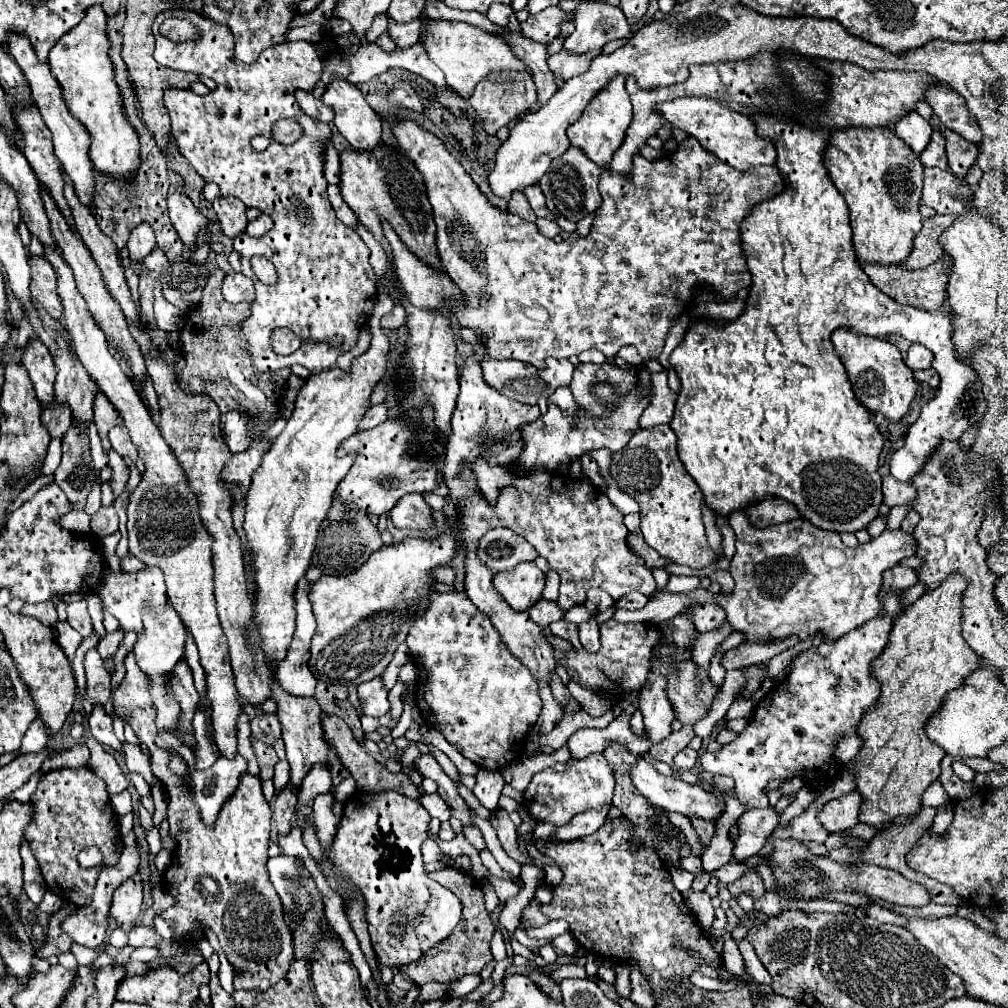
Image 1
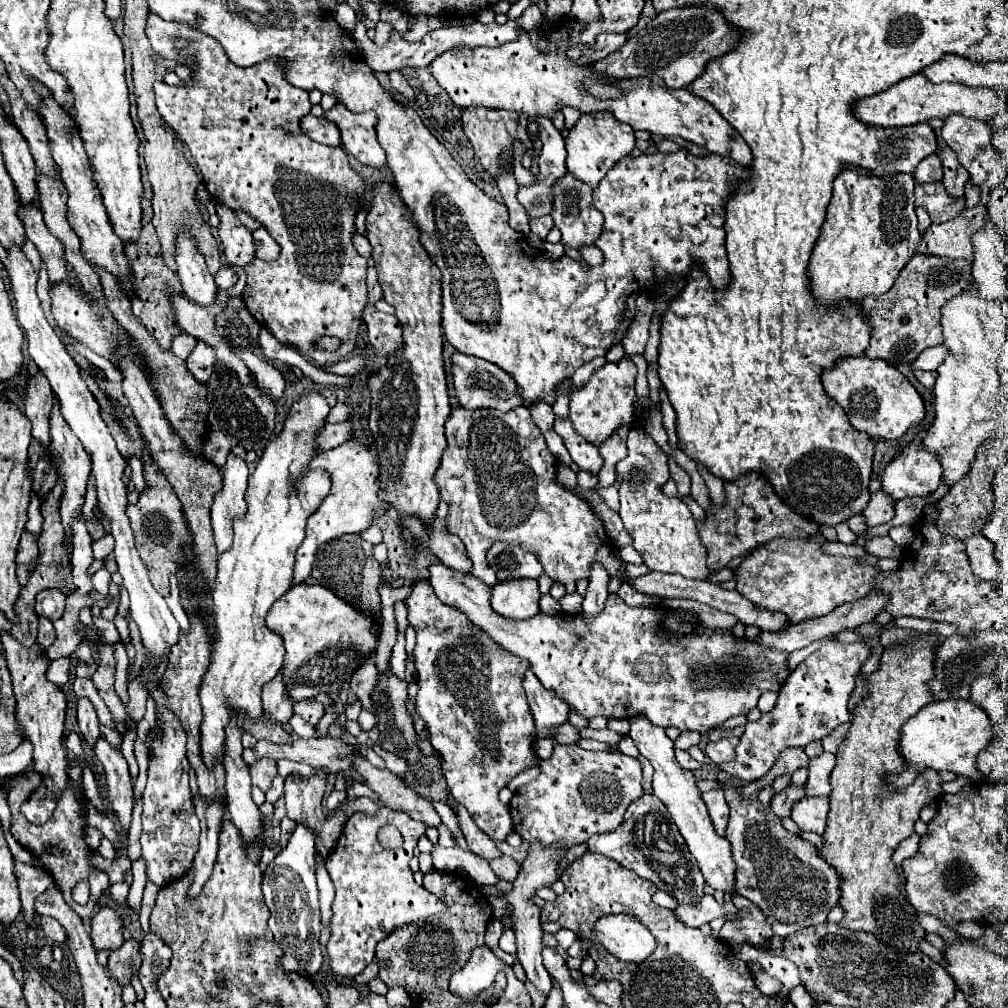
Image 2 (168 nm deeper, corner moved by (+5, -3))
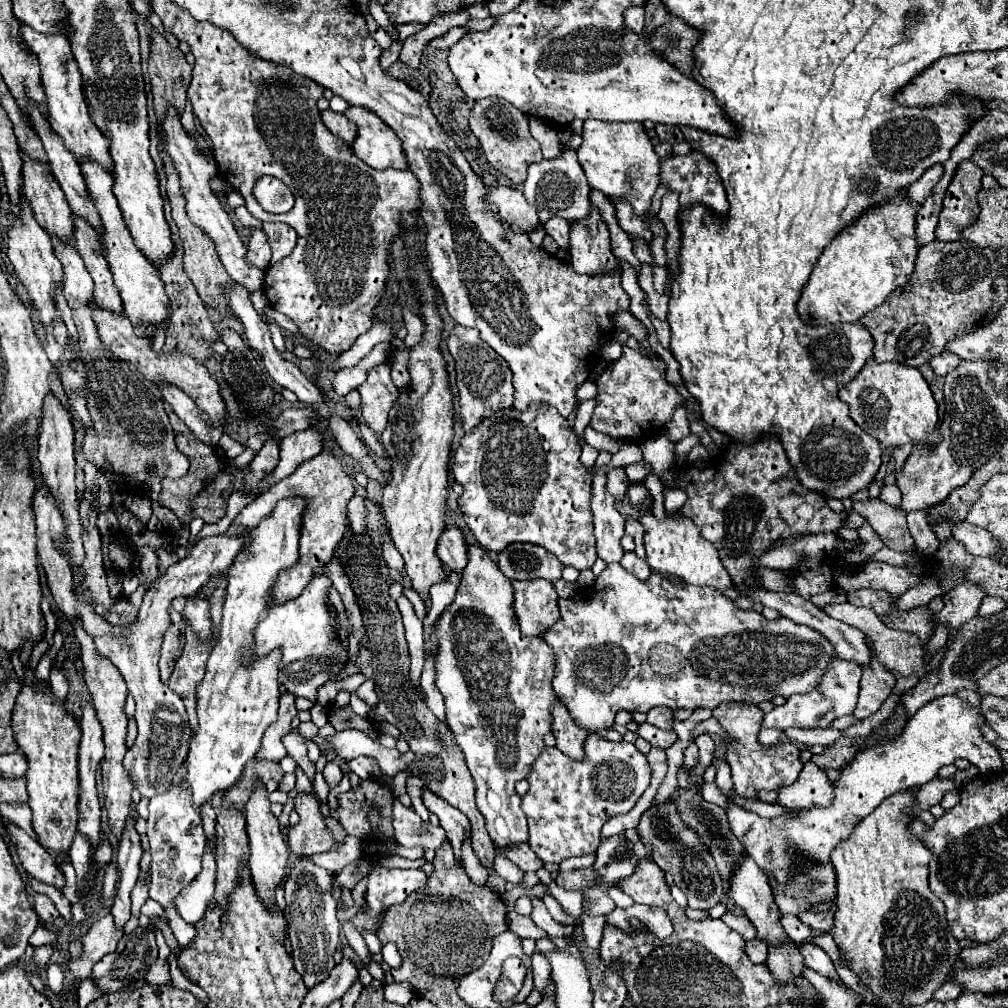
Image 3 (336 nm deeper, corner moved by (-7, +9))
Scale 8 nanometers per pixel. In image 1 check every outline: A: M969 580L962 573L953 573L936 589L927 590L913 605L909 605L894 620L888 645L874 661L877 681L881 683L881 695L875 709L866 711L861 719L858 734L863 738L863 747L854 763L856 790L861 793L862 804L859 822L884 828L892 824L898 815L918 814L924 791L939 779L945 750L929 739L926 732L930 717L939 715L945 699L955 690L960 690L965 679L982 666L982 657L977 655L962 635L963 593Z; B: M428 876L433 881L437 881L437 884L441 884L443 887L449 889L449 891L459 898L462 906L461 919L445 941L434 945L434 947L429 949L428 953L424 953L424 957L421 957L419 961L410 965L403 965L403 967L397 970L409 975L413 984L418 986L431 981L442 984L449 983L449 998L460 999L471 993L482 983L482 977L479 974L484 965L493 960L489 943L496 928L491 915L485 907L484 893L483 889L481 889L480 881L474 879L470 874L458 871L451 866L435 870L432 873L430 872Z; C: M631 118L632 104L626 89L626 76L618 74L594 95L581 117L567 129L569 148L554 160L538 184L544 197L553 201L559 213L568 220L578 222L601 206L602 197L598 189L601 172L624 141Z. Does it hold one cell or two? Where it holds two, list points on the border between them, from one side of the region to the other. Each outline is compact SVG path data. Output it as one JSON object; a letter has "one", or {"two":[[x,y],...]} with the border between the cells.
{"A":"one","B":{"two":[[478,974],[464,974],[450,984]]},"C":{"two":[[570,145],[576,145],[598,166],[604,169]]}}

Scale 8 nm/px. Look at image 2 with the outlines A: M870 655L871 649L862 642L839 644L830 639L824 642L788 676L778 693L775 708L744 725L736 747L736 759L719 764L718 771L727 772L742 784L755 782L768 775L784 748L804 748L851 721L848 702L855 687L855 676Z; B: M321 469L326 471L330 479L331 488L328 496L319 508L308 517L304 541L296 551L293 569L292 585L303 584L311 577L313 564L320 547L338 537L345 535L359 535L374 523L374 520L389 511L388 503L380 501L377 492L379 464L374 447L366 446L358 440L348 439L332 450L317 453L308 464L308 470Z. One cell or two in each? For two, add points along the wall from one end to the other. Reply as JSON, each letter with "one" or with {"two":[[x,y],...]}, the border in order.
{"A":"one","B":"one"}

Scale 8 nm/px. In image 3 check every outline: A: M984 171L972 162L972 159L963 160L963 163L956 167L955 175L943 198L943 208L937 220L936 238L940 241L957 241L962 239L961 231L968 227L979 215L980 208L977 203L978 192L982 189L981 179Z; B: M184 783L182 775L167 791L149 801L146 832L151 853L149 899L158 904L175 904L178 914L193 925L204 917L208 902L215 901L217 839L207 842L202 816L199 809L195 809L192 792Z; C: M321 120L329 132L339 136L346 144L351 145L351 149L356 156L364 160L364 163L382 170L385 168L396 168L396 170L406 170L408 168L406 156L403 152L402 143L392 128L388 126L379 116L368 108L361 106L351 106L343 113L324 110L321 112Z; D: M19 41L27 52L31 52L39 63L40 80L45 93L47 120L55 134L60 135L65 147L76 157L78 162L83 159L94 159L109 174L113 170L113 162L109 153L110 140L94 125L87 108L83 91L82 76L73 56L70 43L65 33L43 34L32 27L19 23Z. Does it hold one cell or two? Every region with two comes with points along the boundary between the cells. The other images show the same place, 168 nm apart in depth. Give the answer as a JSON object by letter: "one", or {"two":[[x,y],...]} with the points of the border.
{"A":"one","B":{"two":[[207,842],[201,855],[199,873],[175,896],[175,903]]},"C":{"two":[[343,112],[356,128],[355,137],[351,145]]},"D":"one"}

